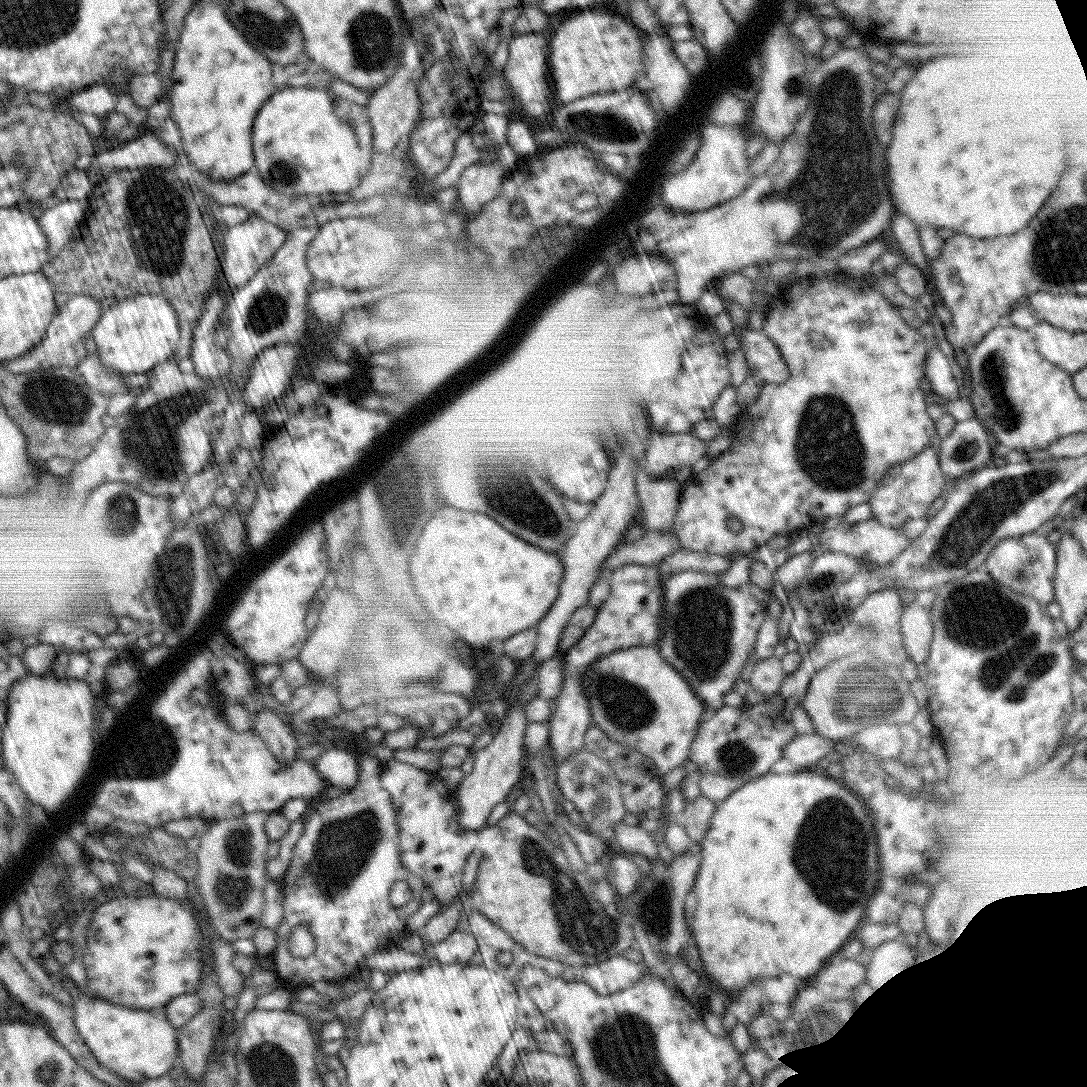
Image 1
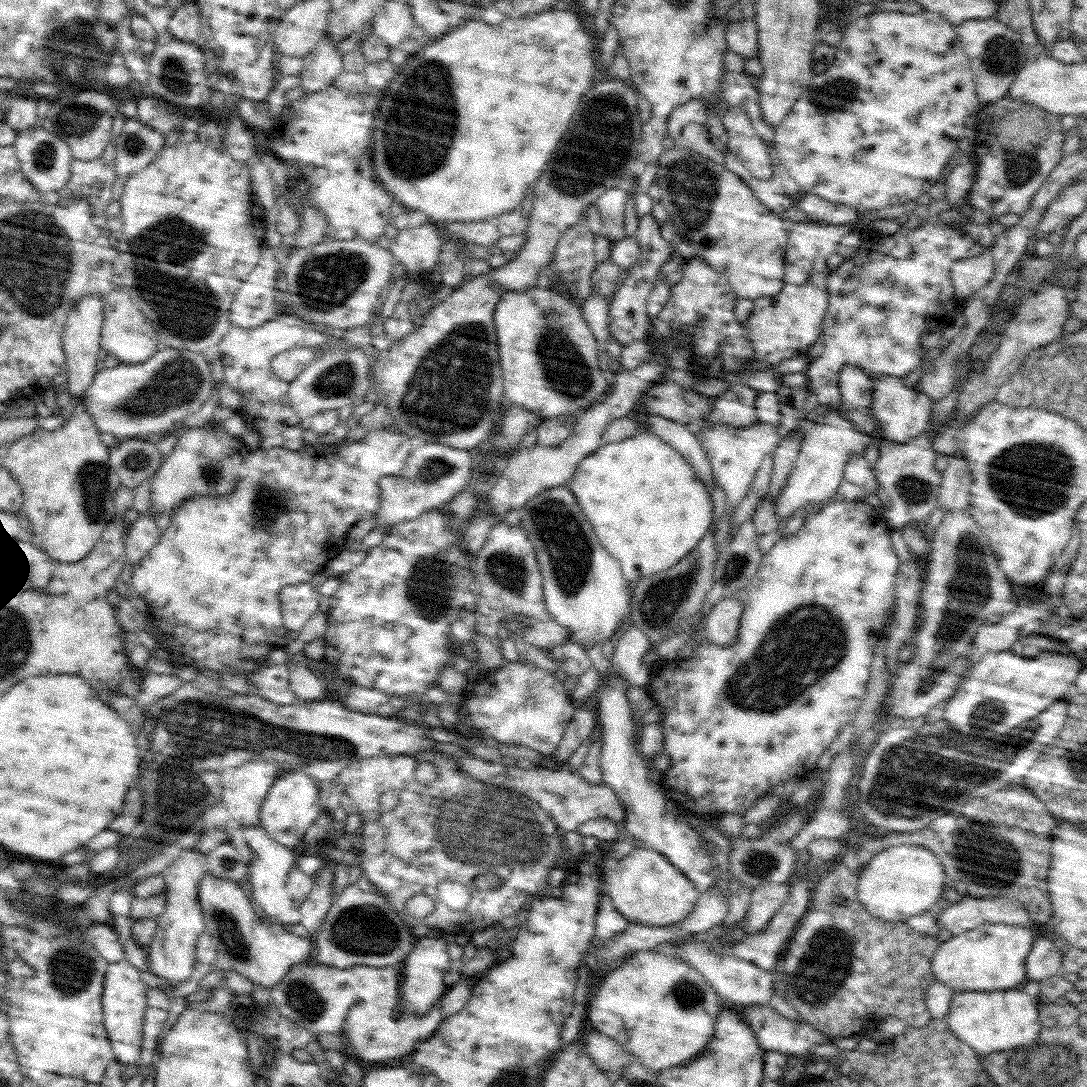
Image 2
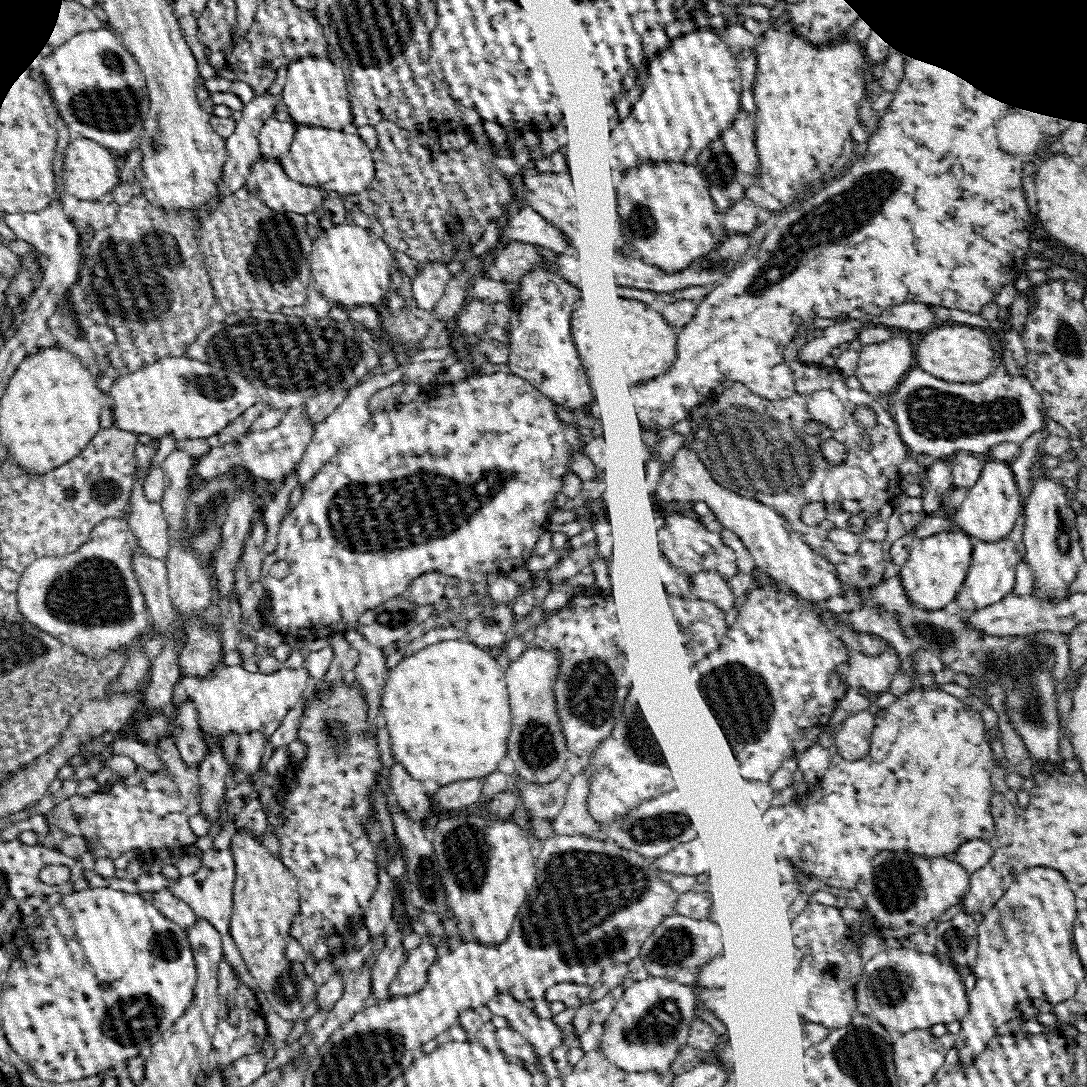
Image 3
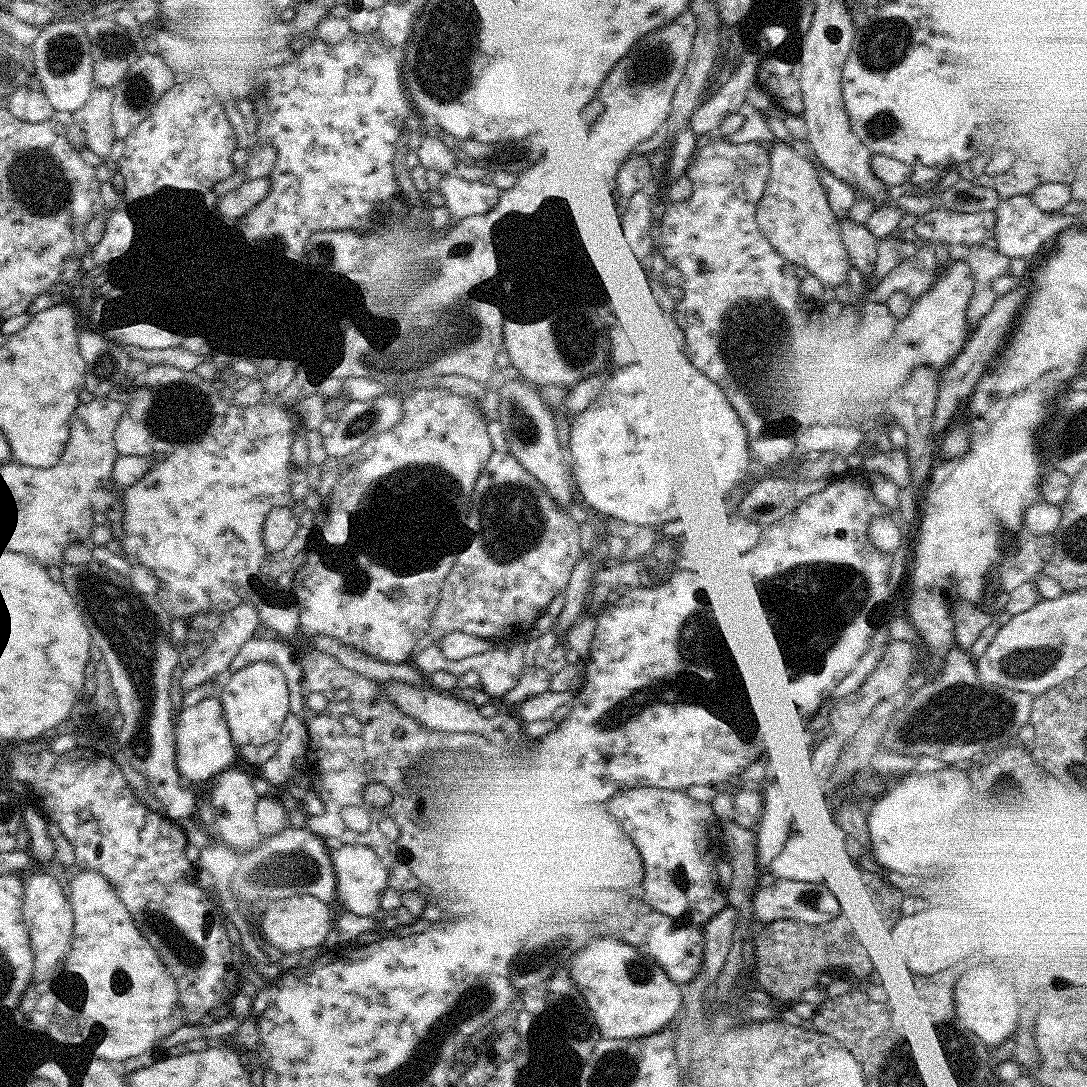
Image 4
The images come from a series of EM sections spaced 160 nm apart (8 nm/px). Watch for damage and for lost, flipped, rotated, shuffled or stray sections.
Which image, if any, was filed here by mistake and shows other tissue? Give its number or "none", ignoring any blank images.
none

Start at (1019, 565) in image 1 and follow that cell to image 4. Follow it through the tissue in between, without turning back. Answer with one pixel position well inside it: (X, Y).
(124, 232)

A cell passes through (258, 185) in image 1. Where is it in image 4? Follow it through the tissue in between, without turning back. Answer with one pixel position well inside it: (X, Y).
(812, 903)

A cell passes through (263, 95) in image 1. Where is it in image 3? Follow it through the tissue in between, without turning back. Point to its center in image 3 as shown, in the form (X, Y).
(691, 91)

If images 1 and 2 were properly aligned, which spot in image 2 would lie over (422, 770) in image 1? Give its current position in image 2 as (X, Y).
(764, 354)

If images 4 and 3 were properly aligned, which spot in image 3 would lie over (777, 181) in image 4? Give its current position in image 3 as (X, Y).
(270, 928)

